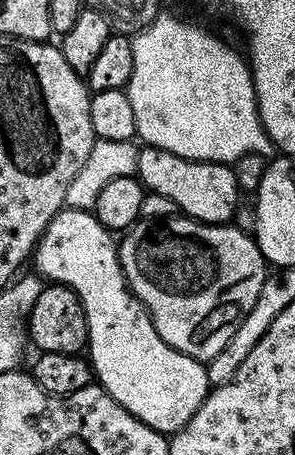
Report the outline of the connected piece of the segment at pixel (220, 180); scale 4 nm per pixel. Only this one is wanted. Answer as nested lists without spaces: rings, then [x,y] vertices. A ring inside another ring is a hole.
[[[139,148],[135,174],[148,191],[162,193],[174,201],[177,212],[200,223],[231,224],[236,208],[242,202],[242,190],[233,168],[227,163],[198,163],[186,157],[178,157],[166,149]]]

